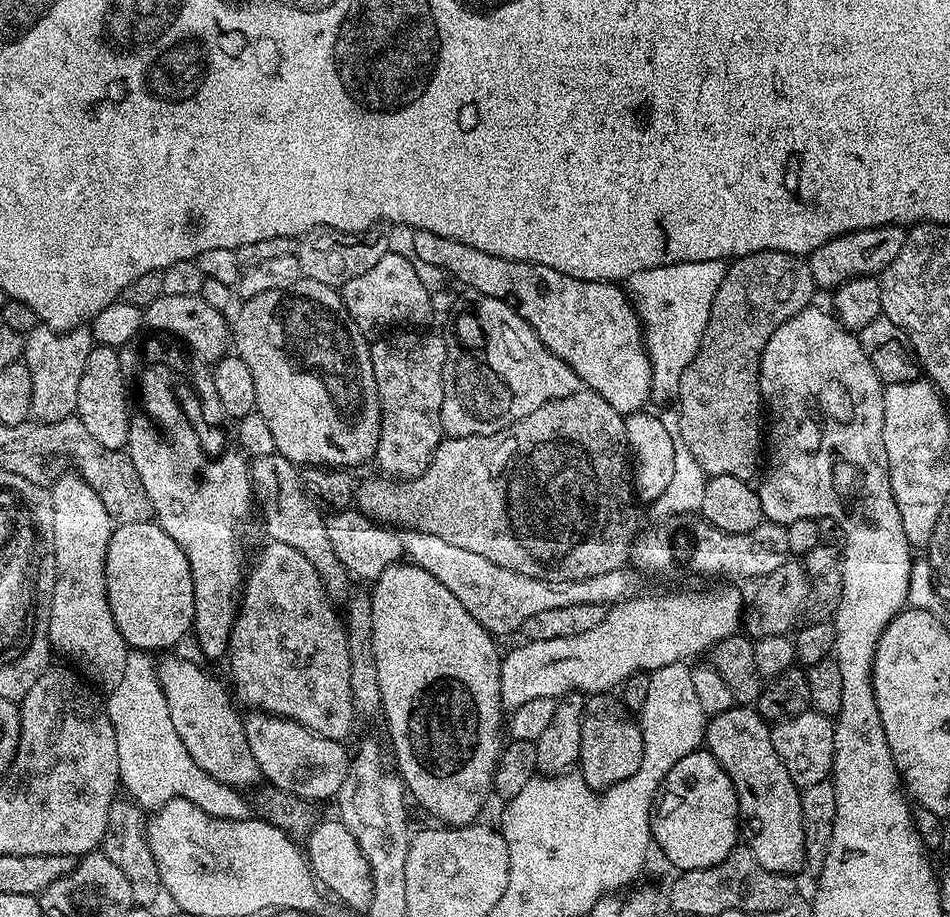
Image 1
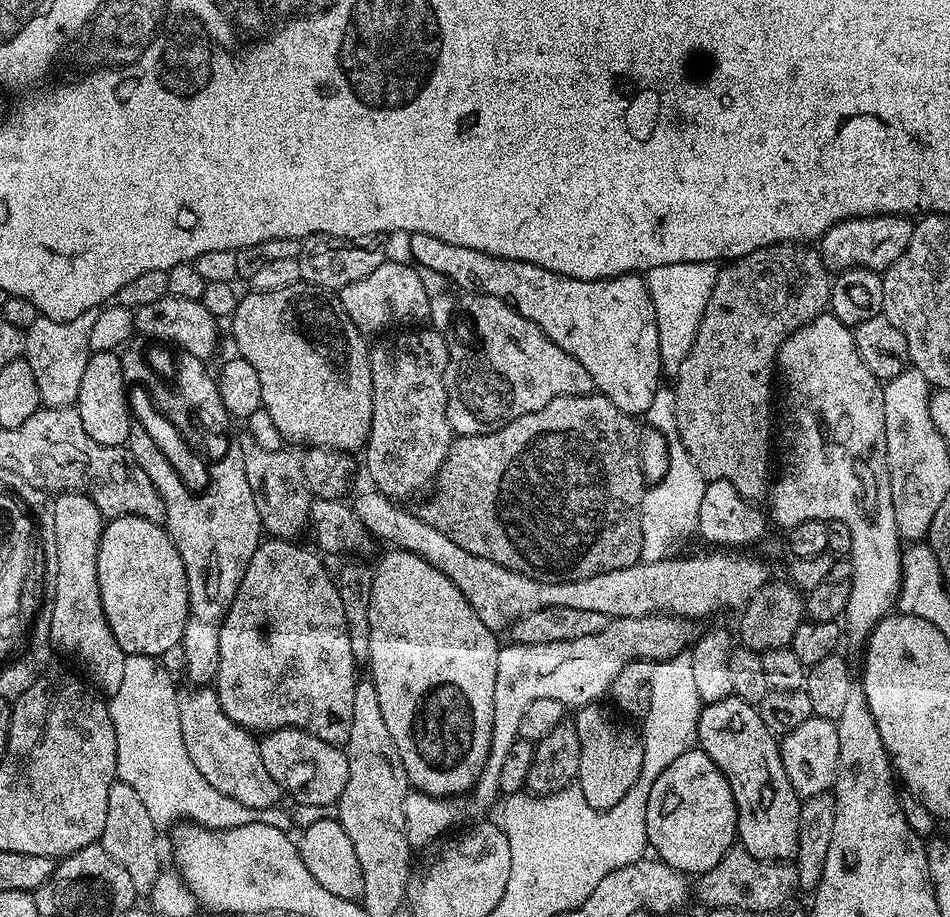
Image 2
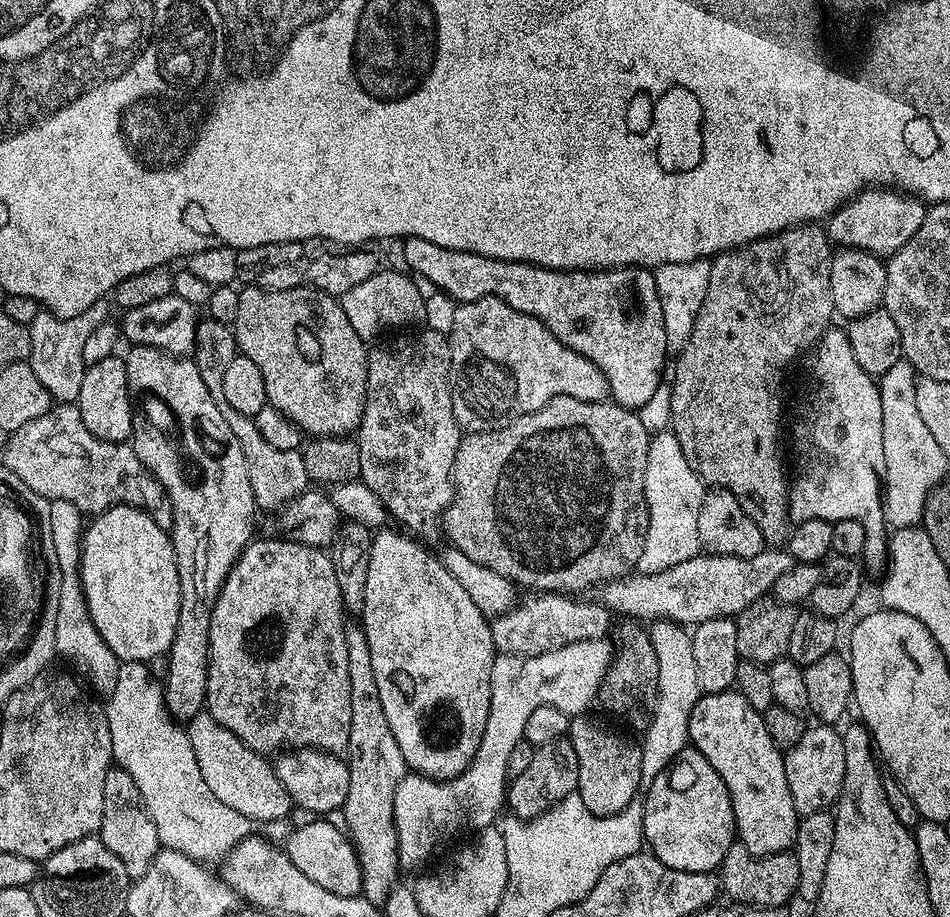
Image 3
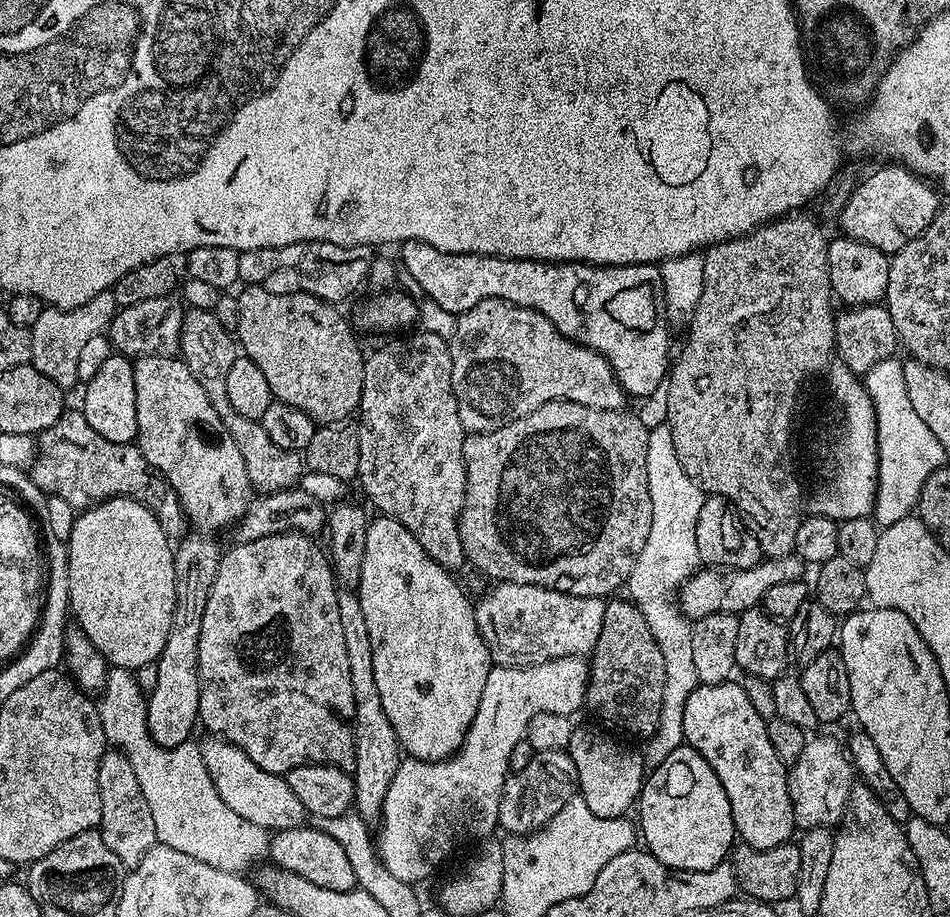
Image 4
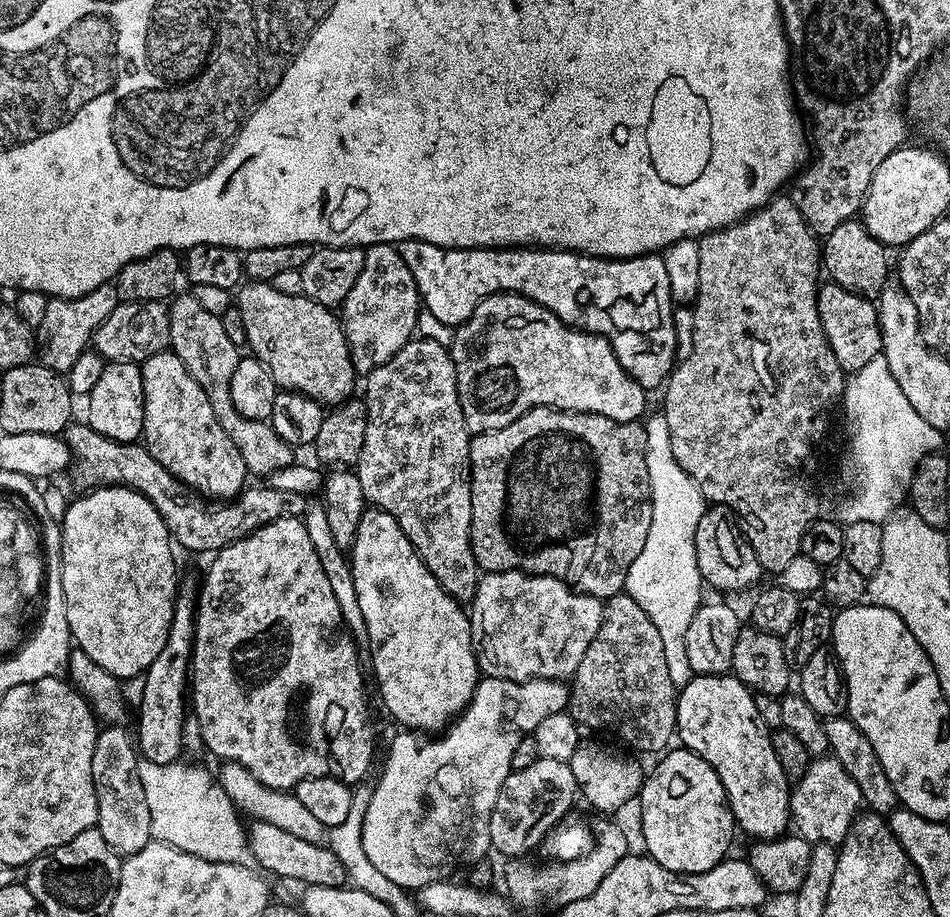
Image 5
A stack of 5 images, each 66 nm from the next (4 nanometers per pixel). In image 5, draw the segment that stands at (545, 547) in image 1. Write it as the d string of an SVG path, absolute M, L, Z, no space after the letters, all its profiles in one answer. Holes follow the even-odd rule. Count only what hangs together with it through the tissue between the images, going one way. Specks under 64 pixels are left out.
M532 408L510 426L477 432L470 439L472 514L470 542L481 573L529 572L553 576L601 602L624 592L626 574L646 546L652 491L646 466L644 424L614 422L602 414Z

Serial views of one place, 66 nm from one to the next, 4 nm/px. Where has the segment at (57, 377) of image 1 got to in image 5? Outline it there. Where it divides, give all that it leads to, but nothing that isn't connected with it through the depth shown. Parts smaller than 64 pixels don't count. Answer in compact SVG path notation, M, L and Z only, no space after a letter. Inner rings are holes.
M109 282L98 286L98 290L90 290L90 294L82 294L82 298L52 298L46 306L46 315L42 318L42 326L34 329L34 348L38 353L39 363L50 370L66 374L83 352L89 351L92 336L111 312L121 304L121 298L115 283Z

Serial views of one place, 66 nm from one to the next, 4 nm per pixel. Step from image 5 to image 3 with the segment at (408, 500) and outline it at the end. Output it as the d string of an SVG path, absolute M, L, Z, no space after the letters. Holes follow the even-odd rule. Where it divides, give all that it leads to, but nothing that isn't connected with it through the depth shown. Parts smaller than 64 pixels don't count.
M427 328L413 331L416 332L413 336L397 335L400 336L397 340L377 343L377 348L369 351L366 402L354 436L360 447L360 479L374 490L374 494L378 494L389 517L405 524L402 525L405 529L410 528L411 533L425 541L434 539L436 532L438 536L444 511L452 501L456 455L462 439L462 429L452 409L450 340L445 333L443 336Z

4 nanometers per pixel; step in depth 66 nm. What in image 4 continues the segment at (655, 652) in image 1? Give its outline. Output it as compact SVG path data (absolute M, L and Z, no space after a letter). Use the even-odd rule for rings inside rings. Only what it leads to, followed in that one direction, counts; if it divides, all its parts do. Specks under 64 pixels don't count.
M567 656L566 658L558 658L550 662L542 662L535 664L529 668L501 668L493 666L488 672L486 678L486 687L482 689L482 702L478 702L478 714L474 714L474 722L469 726L466 738L462 742L462 746L449 756L447 760L414 760L411 758L401 759L398 770L394 774L394 782L390 782L390 790L386 790L386 802L384 803L384 815L378 821L378 829L380 828L380 836L378 832L378 853L379 860L384 864L386 870L390 874L394 874L396 878L400 878L402 882L413 886L419 885L419 880L424 880L459 844L468 844L471 840L475 842L483 841L492 831L498 828L498 802L502 798L502 790L504 789L504 780L509 776L508 763L510 762L510 750L514 750L514 746L518 746L518 742L525 739L530 726L530 718L534 718L534 714L562 714L563 716L572 716L581 707L586 704L588 694L588 665L589 661L582 656Z

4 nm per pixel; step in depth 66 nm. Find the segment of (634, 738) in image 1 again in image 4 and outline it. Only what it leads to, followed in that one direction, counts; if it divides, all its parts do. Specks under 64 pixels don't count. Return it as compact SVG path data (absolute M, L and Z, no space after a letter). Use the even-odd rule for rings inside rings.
M573 727L566 751L574 762L574 770L578 774L578 795L584 799L586 806L590 806L590 810L598 818L619 820L627 817L628 811L631 808L633 811L634 805L640 799L646 779L646 761L637 749L635 752L634 749L619 744L615 735L604 732Z

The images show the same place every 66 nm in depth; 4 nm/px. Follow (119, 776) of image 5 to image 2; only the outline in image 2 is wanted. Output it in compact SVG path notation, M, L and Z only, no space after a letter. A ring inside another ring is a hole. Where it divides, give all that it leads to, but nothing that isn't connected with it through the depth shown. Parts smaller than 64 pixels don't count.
M117 779L110 786L110 799L106 802L106 826L102 826L102 834L99 843L130 874L130 882L134 882L134 890L137 894L151 893L158 874L162 871L160 864L160 836L154 818L146 811L146 805L138 793L126 786L126 782Z

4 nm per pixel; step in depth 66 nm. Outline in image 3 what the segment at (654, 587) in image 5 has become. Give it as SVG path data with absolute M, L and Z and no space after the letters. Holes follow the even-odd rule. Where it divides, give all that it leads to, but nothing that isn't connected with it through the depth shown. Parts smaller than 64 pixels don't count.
M664 430L648 441L644 493L648 499L648 529L642 558L635 566L637 573L661 572L678 562L701 555L698 538L698 510L702 510L702 498L706 485L700 475L686 462L678 438L670 430ZM672 620L651 621L648 633L658 658L658 694L654 714L642 736L642 778L641 785L651 784L654 778L673 760L678 753L689 747L690 710L702 695L698 686L698 670L694 663L692 637L681 625Z

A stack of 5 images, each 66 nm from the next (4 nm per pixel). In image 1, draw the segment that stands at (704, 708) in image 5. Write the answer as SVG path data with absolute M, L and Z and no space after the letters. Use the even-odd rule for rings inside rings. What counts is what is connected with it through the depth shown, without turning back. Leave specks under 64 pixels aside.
M734 706L711 717L704 729L704 744L719 762L736 791L742 840L771 872L796 874L804 868L801 789L786 774L778 750L774 750L772 729L755 707Z

